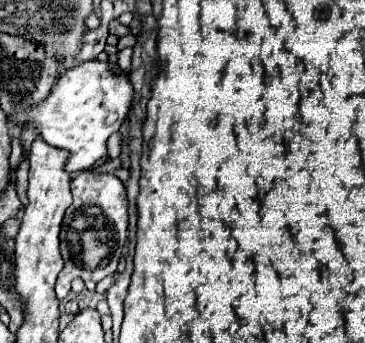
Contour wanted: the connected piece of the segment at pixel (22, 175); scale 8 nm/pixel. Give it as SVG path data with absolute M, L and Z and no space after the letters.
M23 159L17 169L17 195L23 205L27 205L27 171L29 171L29 161Z

